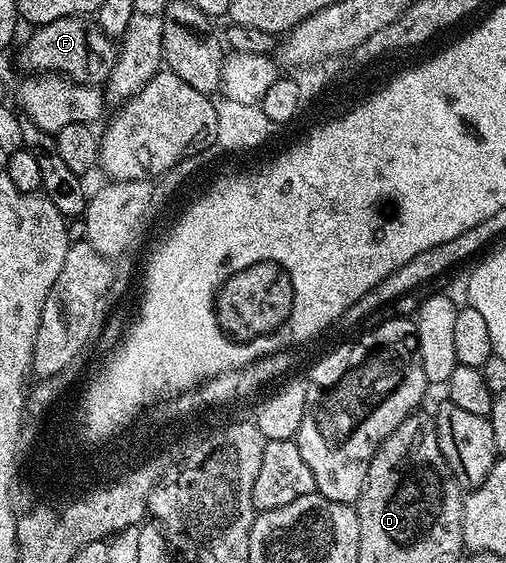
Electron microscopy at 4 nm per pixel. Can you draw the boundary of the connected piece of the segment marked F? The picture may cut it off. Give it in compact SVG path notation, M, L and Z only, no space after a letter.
M68 16L38 25L24 42L17 58L24 71L33 74L58 74L78 84L104 83L117 59L116 45L94 23L85 23L82 16Z

